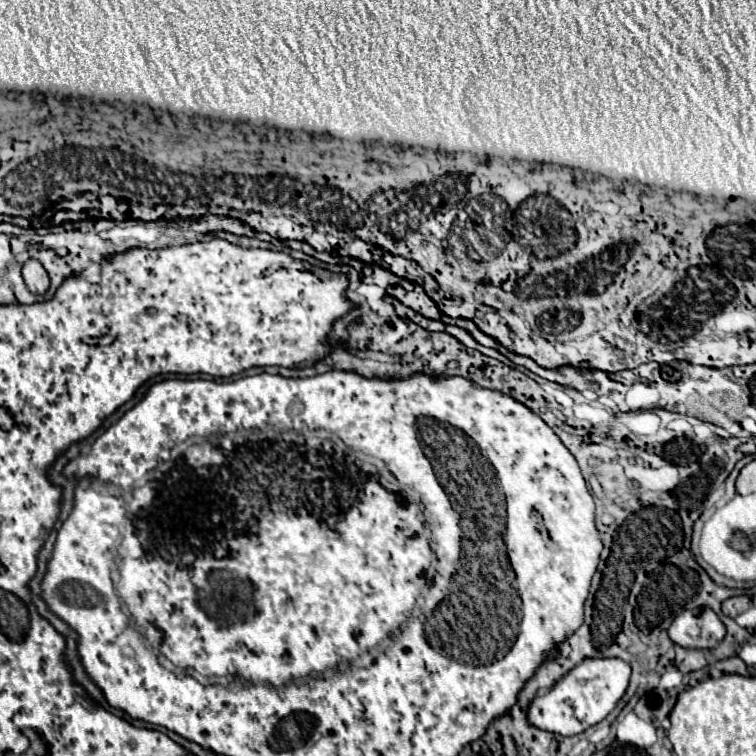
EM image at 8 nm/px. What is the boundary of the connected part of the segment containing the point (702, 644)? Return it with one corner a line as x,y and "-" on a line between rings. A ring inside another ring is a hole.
709,607
689,609
673,619
669,637
679,647
713,649
725,637
725,625

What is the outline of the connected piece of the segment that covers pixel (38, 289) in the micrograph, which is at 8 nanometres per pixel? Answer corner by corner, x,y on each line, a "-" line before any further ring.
31,259
23,265
23,279
25,279
25,285
29,287
29,291
35,295
45,295
49,289
49,275
39,261

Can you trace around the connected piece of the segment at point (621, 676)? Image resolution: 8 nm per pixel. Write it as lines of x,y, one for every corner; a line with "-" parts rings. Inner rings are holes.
585,659
569,671
553,689
541,691
529,707
529,723
557,733
579,735
585,729
603,721
625,695
629,685
629,665
621,659

